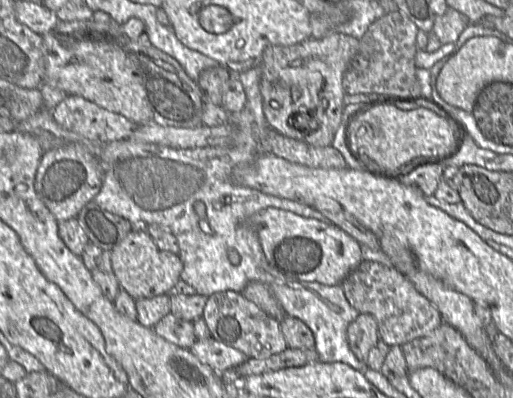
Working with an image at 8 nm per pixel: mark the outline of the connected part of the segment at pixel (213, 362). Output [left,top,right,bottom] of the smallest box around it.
[190,337,248,373]

